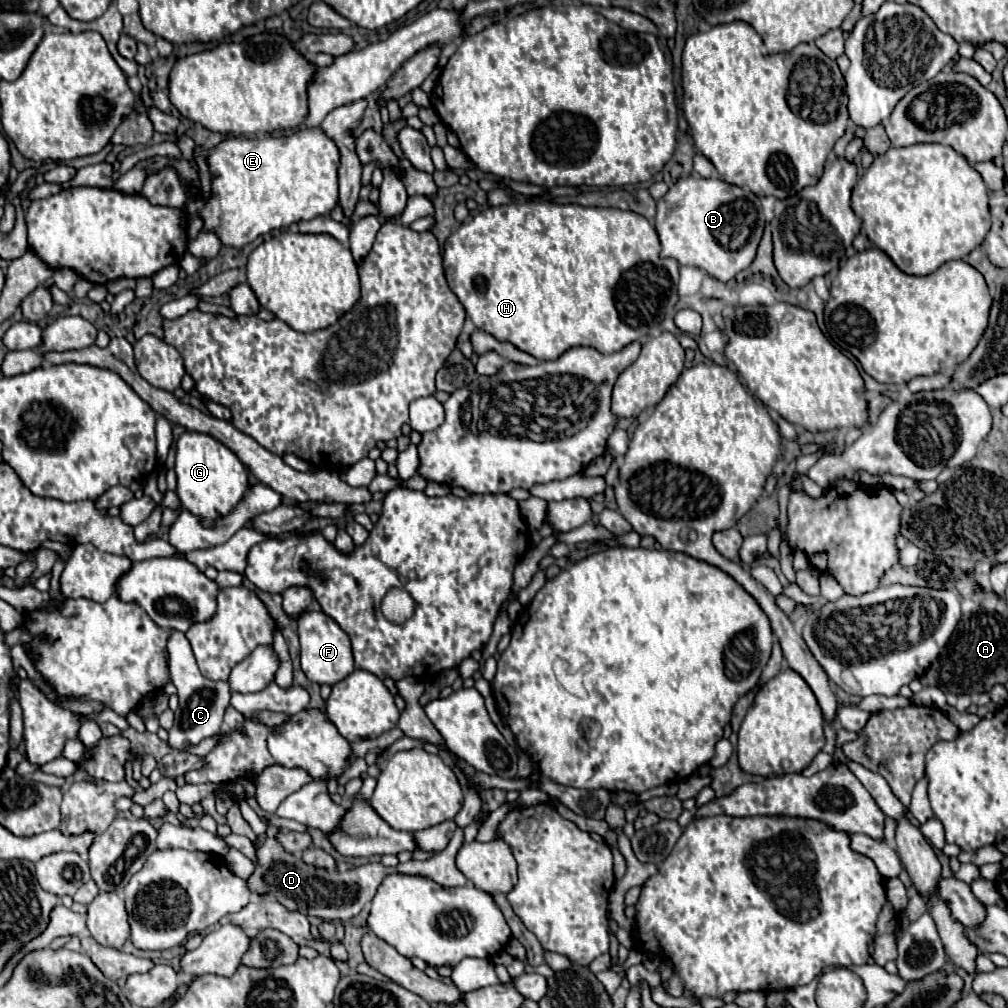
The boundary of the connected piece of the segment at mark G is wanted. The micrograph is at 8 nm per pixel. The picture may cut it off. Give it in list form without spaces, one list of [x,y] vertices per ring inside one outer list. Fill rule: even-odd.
[[[185,431],[177,439],[177,459],[175,459],[175,473],[177,473],[177,495],[181,507],[199,517],[201,525],[213,527],[217,519],[229,515],[245,497],[249,489],[249,473],[239,457],[227,449],[221,441],[213,439],[207,433]]]

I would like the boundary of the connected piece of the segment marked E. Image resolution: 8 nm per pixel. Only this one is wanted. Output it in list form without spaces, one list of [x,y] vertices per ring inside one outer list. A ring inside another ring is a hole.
[[[297,129],[285,137],[231,137],[221,141],[215,149],[209,149],[209,171],[215,175],[213,197],[209,201],[187,199],[185,213],[191,217],[199,213],[205,221],[203,229],[211,229],[219,235],[223,245],[243,247],[273,229],[283,229],[293,223],[311,221],[319,215],[329,215],[337,207],[339,193],[339,165],[341,151],[337,143],[323,129]]]

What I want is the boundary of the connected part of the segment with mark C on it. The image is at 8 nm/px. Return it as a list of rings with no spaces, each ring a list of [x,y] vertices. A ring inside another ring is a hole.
[[[171,631],[167,649],[169,649],[171,681],[177,687],[177,695],[179,695],[179,709],[175,711],[175,723],[169,731],[169,745],[173,749],[185,749],[187,745],[199,743],[201,739],[213,737],[221,731],[223,715],[231,699],[231,687],[227,681],[211,681],[201,675],[191,645],[181,631]]]

